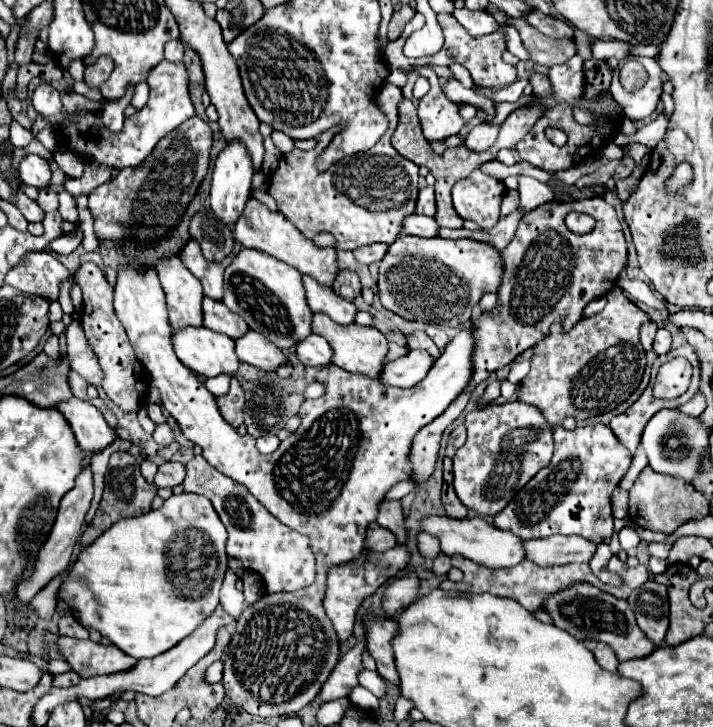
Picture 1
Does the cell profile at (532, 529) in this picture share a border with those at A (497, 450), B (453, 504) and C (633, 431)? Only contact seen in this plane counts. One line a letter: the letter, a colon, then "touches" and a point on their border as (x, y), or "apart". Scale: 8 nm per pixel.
A: touches (534, 474)
B: apart
C: touches (619, 441)

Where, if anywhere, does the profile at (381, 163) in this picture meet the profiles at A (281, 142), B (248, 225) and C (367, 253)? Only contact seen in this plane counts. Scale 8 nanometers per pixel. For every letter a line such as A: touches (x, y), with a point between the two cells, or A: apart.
A: touches (289, 151)
B: touches (294, 224)
C: touches (371, 243)

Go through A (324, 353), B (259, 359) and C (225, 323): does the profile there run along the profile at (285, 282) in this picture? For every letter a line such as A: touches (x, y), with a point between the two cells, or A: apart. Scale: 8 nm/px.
A: touches (301, 339)
B: touches (267, 338)
C: touches (235, 312)

